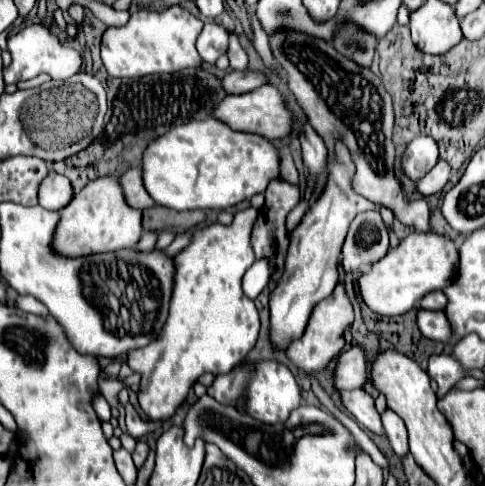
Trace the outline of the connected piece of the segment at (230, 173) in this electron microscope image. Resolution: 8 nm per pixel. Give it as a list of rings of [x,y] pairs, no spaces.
[[[206,118],[172,128],[144,152],[144,186],[152,200],[174,210],[226,210],[256,194],[280,176],[278,148],[264,136],[238,132],[228,124]]]

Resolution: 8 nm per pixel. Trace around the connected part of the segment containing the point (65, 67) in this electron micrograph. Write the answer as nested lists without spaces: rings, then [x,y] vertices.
[[[30,24],[30,26],[24,26],[22,30],[18,30],[16,34],[10,34],[8,36],[8,50],[12,54],[12,62],[10,62],[10,66],[6,66],[2,70],[6,84],[30,80],[30,78],[38,76],[40,72],[50,74],[50,78],[54,78],[54,80],[66,80],[72,74],[76,74],[82,64],[80,52],[62,46],[58,42],[58,38],[44,24]]]

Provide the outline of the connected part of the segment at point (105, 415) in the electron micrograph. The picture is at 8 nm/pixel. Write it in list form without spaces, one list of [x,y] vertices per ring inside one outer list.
[[[102,394],[95,395],[92,404],[101,421],[109,421],[111,419],[111,407]]]

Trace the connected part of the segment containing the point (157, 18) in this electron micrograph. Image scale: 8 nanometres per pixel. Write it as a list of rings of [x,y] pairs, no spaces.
[[[170,6],[164,12],[138,10],[132,14],[128,24],[120,28],[106,28],[102,34],[102,60],[110,76],[134,78],[146,74],[178,72],[182,68],[200,66],[202,58],[196,52],[196,36],[202,30],[202,20],[192,16],[188,10]]]

